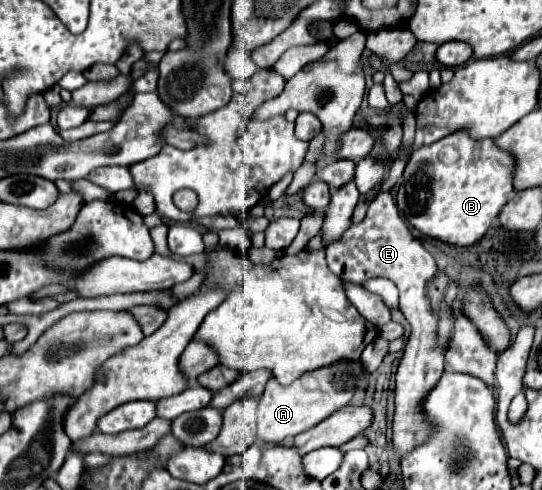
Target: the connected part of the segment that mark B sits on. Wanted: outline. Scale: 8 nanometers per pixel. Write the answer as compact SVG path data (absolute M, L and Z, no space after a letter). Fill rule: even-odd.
M458 130L412 152L400 178L396 204L422 234L456 246L470 246L486 234L504 204L514 196L516 166L516 158L494 146L494 140L474 140L468 132ZM450 150L456 158L444 156Z

